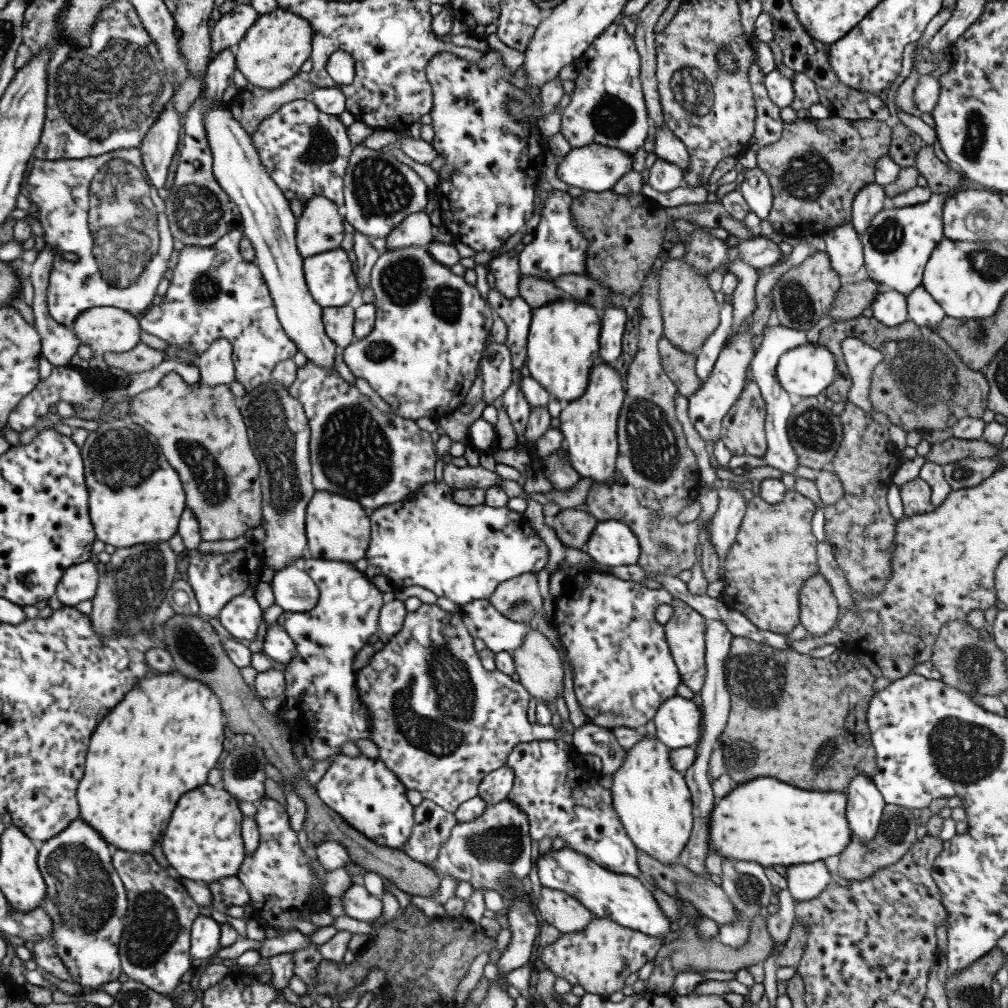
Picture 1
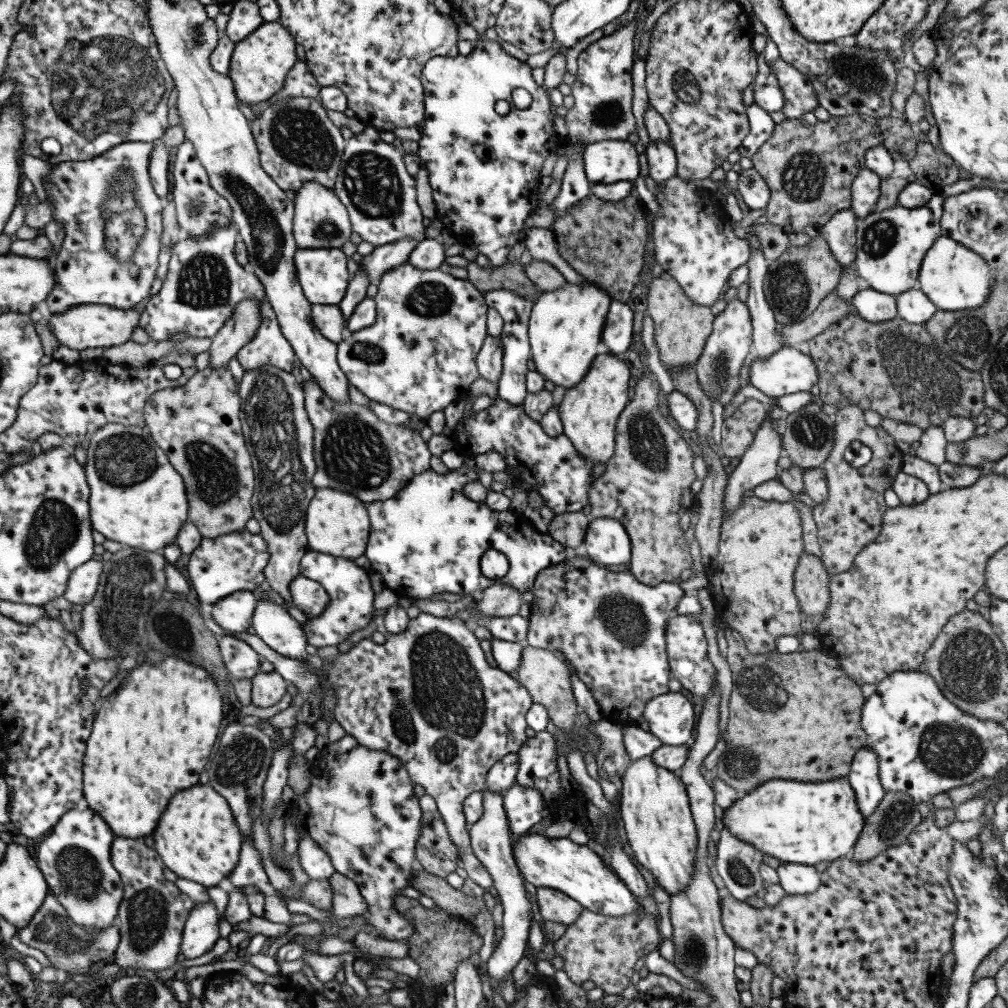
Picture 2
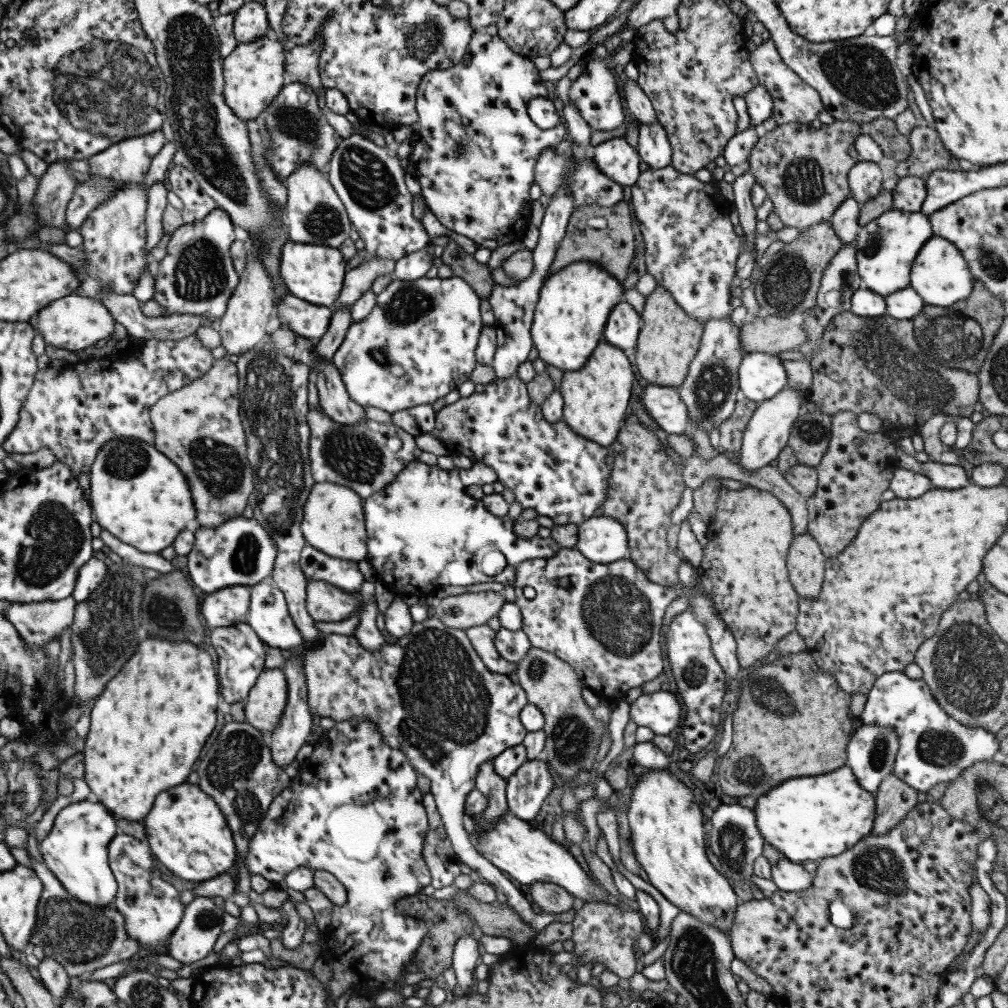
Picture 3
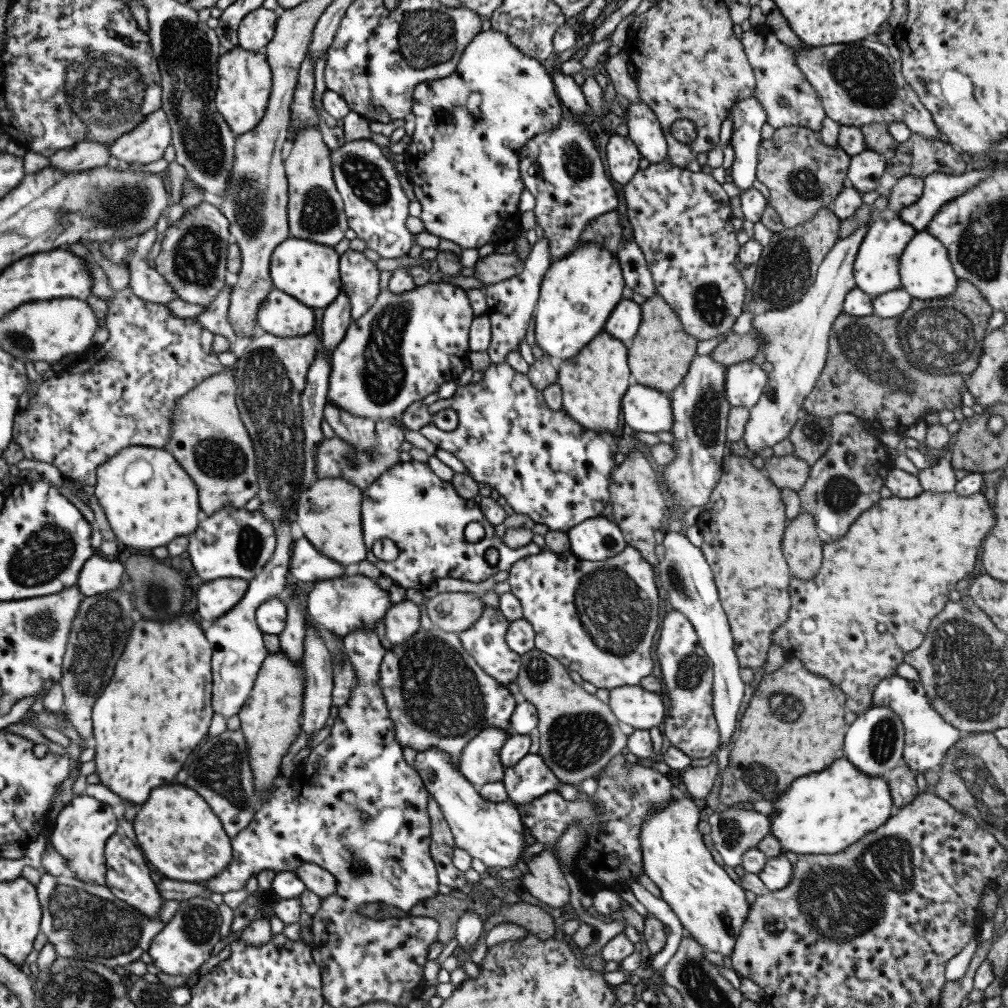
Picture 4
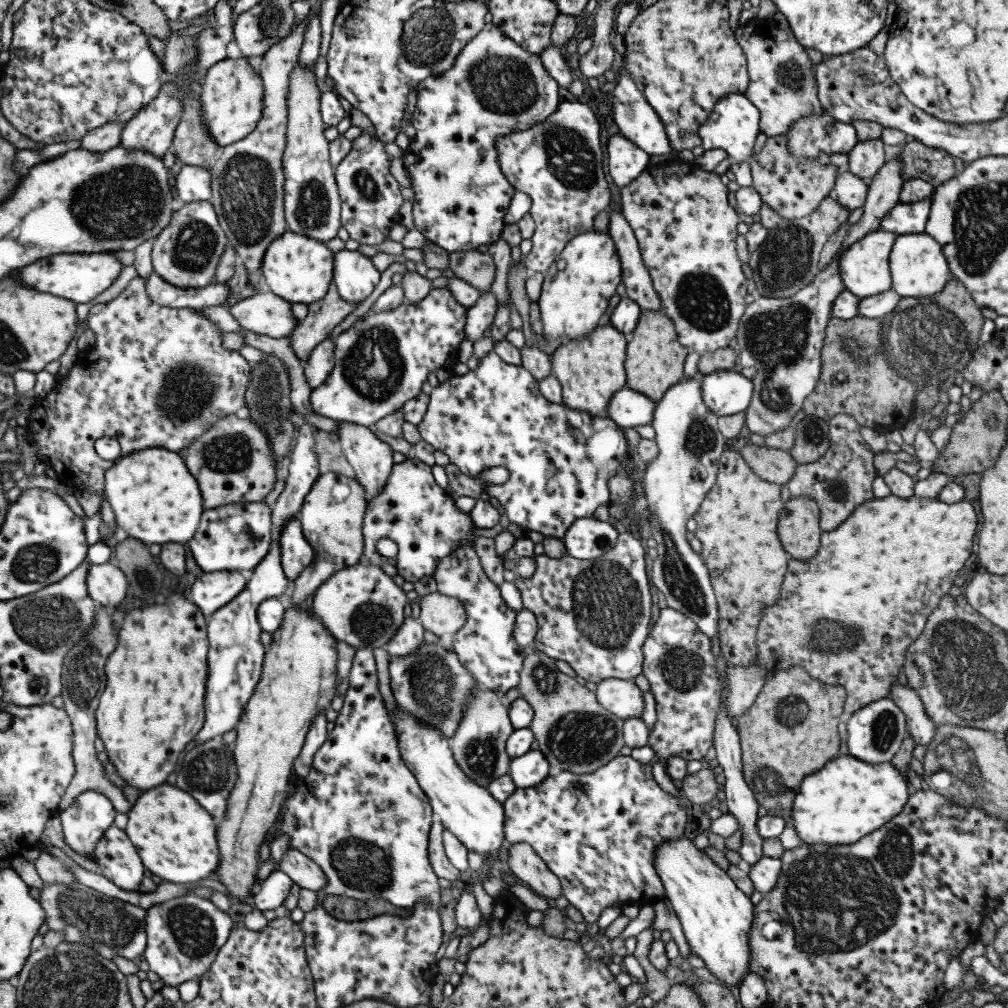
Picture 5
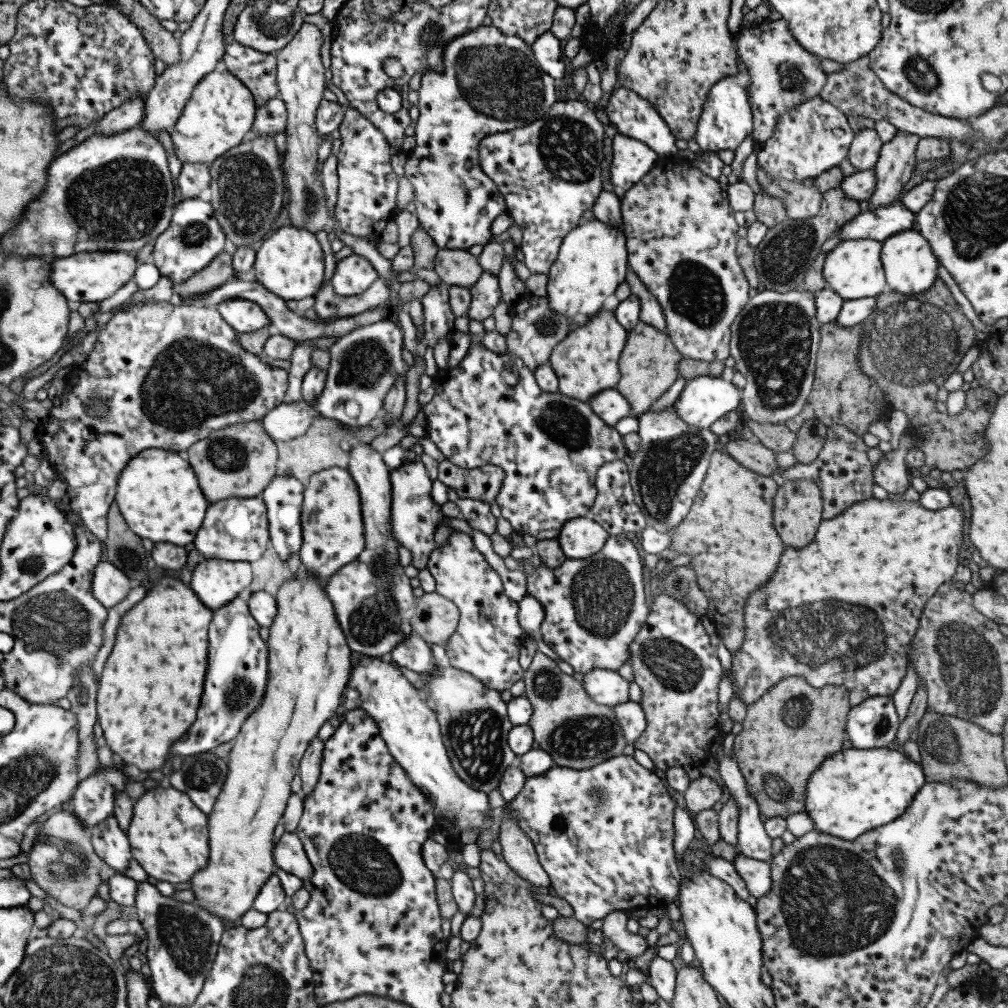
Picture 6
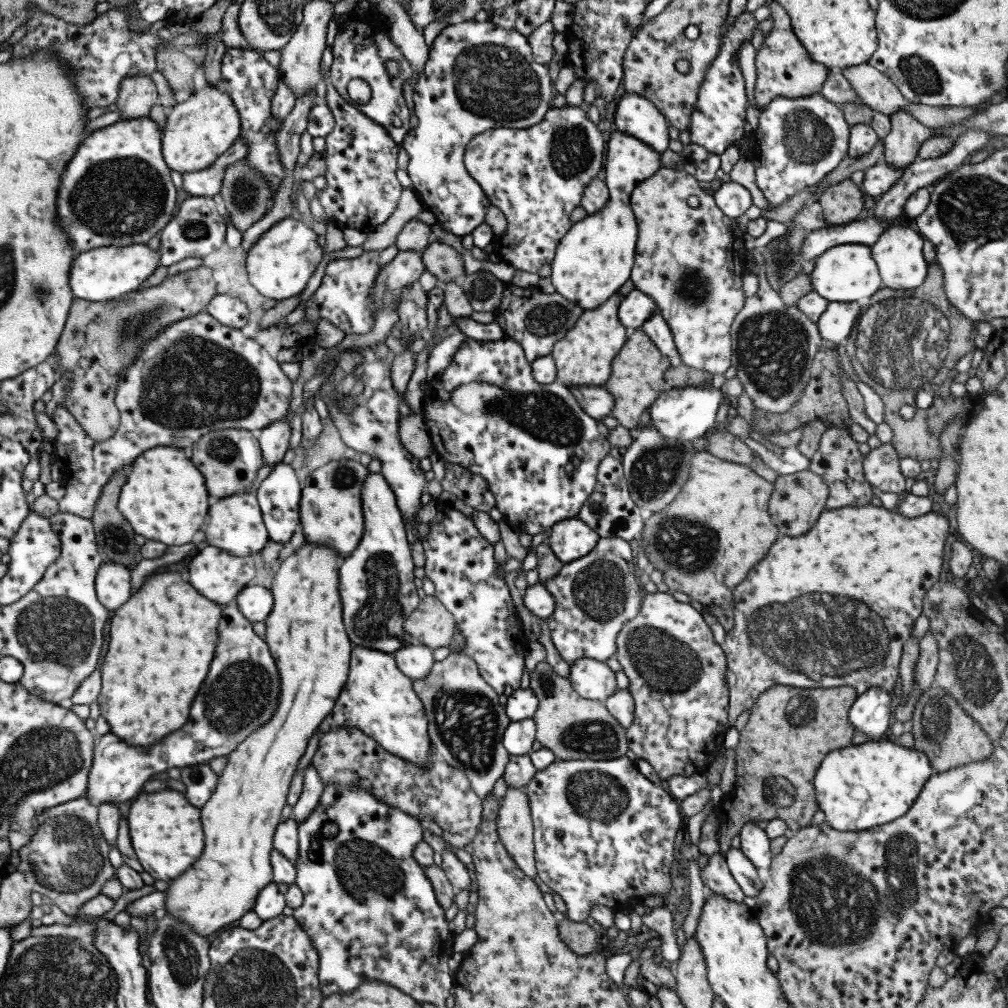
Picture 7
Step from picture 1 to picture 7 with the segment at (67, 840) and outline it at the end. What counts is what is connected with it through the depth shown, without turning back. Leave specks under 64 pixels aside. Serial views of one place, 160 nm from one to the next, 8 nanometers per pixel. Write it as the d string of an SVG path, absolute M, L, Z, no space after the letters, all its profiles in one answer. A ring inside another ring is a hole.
M235 599L223 604L220 610L217 648L205 682L191 702L185 724L149 750L143 750L141 746L127 746L110 731L96 737L85 792L85 798L90 803L95 806L115 805L131 800L153 774L169 768L180 770L184 766L208 763L212 758L227 756L248 734L271 718L278 705L280 689L279 676L267 644L252 632L252 624L237 611Z

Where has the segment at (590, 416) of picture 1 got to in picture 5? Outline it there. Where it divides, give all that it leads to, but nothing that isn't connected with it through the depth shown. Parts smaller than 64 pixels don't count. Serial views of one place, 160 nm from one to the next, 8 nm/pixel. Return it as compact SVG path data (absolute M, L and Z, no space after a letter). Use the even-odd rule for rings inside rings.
M607 322L598 324L586 337L560 344L552 353L550 372L559 381L562 402L589 416L605 416L610 398L626 386L624 356L627 337Z

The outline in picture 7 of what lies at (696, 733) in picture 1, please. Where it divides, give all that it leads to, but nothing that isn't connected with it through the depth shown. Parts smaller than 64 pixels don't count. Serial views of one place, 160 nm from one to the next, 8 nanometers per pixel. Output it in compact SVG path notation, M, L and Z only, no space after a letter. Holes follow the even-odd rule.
M578 658L569 666L569 676L573 691L581 698L604 701L617 690L615 674L605 665L590 658Z

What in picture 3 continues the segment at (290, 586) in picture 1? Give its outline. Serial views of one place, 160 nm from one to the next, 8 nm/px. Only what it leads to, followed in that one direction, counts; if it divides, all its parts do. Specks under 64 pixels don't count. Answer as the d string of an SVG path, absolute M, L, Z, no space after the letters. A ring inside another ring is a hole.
M308 581L305 610L317 622L339 622L359 609L359 594L346 593L325 581Z

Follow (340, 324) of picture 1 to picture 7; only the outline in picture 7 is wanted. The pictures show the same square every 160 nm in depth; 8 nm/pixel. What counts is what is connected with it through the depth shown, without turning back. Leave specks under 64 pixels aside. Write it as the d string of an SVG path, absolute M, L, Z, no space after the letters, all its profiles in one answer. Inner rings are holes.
M213 295L205 311L219 324L232 329L242 329L249 320L248 308L239 299L227 295Z

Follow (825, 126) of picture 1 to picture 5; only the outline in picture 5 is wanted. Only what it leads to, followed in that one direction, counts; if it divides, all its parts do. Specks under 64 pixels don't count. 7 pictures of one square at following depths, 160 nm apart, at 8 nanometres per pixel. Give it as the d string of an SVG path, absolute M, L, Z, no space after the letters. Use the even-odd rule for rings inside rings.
M785 134L767 137L761 150L748 160L751 176L750 186L757 191L762 203L781 219L798 219L812 214L821 200L829 195L837 178L837 168L823 166L815 159L793 157L787 149Z

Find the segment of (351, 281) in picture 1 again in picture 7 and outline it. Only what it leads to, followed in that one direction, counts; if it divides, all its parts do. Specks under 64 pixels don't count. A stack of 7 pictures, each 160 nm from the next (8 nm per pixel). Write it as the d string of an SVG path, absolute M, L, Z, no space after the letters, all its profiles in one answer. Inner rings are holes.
M287 217L274 222L246 252L245 271L250 285L262 297L273 300L301 294L322 258L322 248L315 240L317 235L300 219Z

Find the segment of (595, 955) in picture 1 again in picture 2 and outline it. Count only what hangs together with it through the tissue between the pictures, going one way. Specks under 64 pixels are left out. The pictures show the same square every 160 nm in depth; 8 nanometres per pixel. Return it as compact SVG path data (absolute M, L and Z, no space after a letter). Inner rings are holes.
M583 909L576 920L566 926L553 948L555 956L562 961L561 969L571 982L581 985L585 980L591 980L595 987L603 990L604 1000L612 1001L630 983L635 961L651 949L657 949L660 938L655 917L649 913L609 917Z

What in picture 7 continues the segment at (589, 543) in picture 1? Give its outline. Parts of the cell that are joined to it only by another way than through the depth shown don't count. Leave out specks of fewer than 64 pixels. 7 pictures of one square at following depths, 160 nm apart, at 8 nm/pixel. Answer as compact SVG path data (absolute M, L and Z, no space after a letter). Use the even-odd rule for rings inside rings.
M576 516L556 522L551 528L548 528L547 534L545 542L553 551L555 558L562 563L585 556L600 537Z

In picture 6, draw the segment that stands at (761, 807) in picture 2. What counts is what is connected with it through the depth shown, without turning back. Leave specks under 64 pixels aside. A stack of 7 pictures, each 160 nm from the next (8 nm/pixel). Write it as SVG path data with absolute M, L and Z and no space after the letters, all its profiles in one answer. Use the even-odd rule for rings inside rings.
M875 748L873 750L841 750L825 758L821 766L807 780L807 796L804 798L804 812L811 818L817 831L852 841L864 832L877 829L897 818L909 806L914 794L922 788L925 780L920 763L911 761L900 749Z

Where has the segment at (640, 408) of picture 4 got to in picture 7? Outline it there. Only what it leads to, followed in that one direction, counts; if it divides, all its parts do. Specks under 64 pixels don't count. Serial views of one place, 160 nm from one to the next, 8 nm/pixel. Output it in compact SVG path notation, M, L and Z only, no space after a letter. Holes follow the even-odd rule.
M579 385L567 388L589 417L599 421L611 416L613 399L602 386Z

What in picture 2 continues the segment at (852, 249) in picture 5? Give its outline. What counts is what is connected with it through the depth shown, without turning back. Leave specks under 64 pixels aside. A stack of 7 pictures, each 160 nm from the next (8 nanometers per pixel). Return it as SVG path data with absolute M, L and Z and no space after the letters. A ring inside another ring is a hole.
M932 194L926 205L905 209L896 205L892 209L874 211L863 221L856 223L856 251L853 266L856 275L860 277L870 289L888 295L901 294L917 286L917 276L921 266L921 260L925 252L933 244L933 241L940 235L940 216L943 210L943 197L941 194Z

